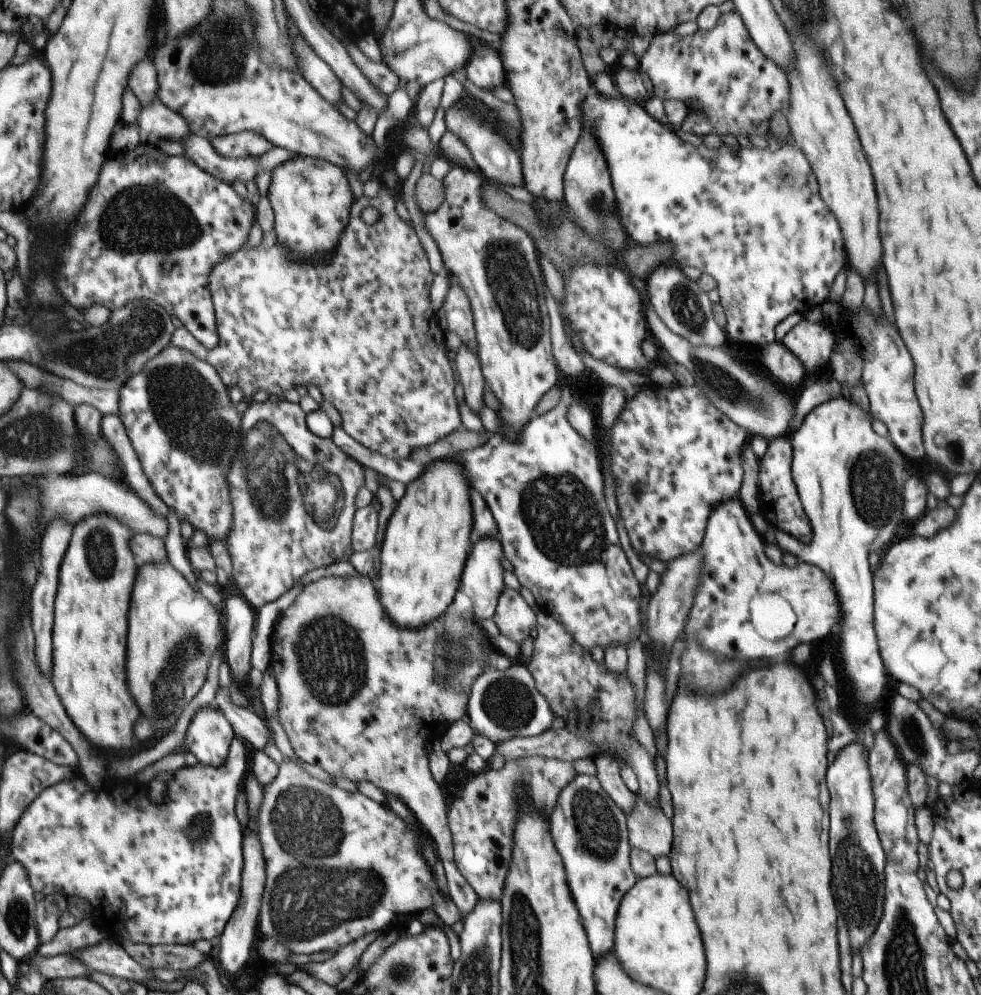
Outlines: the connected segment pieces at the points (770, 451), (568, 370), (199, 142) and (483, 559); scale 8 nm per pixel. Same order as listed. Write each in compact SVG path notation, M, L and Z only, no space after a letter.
M777 437L768 441L765 454L757 459L758 513L764 517L769 526L775 526L777 530L783 530L791 536L811 536L811 526L809 526L807 516L799 504L799 498L797 498L790 474L791 460L792 449L789 440L785 437Z
M544 282L543 296L545 296L545 306L547 306L547 315L550 324L551 353L556 366L566 378L578 376L584 371L585 366L581 362L581 358L574 352L570 344L567 343L561 325L561 317L557 310L557 304L555 304L555 299L549 294Z
M189 132L189 134L183 138L181 145L184 150L183 154L187 159L191 160L191 162L198 168L201 168L201 170L205 170L207 174L211 174L213 178L217 178L217 180L221 180L221 182L227 182L227 184L232 184L235 180L247 183L254 180L255 176L257 176L261 170L273 170L275 166L282 164L285 160L289 160L291 156L295 156L295 154L287 152L285 148L274 147L271 148L269 152L263 152L262 156L256 158L238 157L231 159L216 154L209 141L205 138L201 138L201 136L197 136L197 134L193 134L193 132Z
M481 538L467 556L461 574L461 592L471 601L471 614L476 620L490 619L497 598L504 588L498 538Z

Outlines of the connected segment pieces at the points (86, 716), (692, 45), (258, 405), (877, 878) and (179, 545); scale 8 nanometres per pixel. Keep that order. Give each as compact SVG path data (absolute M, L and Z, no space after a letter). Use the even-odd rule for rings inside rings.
M89 516L89 518L83 518L79 520L75 526L73 526L73 536L69 540L69 546L65 550L65 556L61 560L61 566L59 566L59 576L57 576L57 594L55 594L55 612L53 612L53 690L57 692L61 704L63 704L63 710L67 712L67 716L71 718L71 722L75 724L75 728L97 748L101 750L113 750L113 752L121 752L121 750L127 750L129 746L135 744L135 738L131 734L131 728L139 716L137 712L137 706L135 702L131 700L129 692L127 692L127 686L125 686L125 676L123 676L123 664L125 664L125 634L127 634L127 606L129 606L129 594L131 594L131 586L133 586L133 578L135 578L135 572L137 572L137 566L133 562L133 554L129 550L129 538L131 538L131 531L125 524L121 524L119 520L113 520L111 516ZM71 582L79 582L83 592L71 592Z
M734 9L720 14L709 29L699 27L691 36L679 36L673 31L653 35L636 70L649 78L657 98L677 100L683 105L689 100L699 102L699 110L688 109L679 128L700 138L705 134L755 134L765 138L769 118L777 112L785 115L789 108L785 73L761 54Z
M275 397L265 402L251 400L239 418L239 453L225 472L232 510L224 546L235 585L254 611L280 598L305 573L345 559L350 547L352 520L357 512L354 502L359 488L364 486L363 469L329 437L312 434L306 426L305 416L298 404Z
M849 742L838 750L827 766L825 782L829 790L829 858L833 902L837 914L847 924L849 952L860 954L882 916L885 867L885 856L873 825L871 778L861 742Z
M169 510L165 520L167 520L168 526L167 534L163 540L166 560L185 578L191 588L198 592L195 582L196 573L191 571L190 563L186 558L186 543L180 535L179 518Z

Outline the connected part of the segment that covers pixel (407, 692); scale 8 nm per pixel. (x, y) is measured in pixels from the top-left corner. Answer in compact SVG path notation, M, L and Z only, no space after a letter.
M358 574L354 577L349 576L345 578L338 576L321 578L317 580L317 582L311 582L303 586L297 597L293 598L293 602L278 616L277 625L274 627L271 640L269 672L273 674L275 686L277 686L278 722L287 736L293 753L301 761L313 766L318 766L325 774L329 775L329 777L340 776L353 783L371 782L379 791L391 794L391 796L402 801L413 815L415 823L420 827L420 830L425 832L426 836L431 840L435 851L437 851L436 857L440 860L443 865L443 871L445 872L449 899L455 904L455 908L457 908L457 912L459 912L460 921L462 921L469 912L473 912L473 906L477 904L478 898L471 889L471 886L467 884L465 878L461 877L461 874L459 874L455 867L452 854L452 839L446 822L445 805L440 794L440 788L433 782L430 776L427 754L425 754L425 744L438 740L445 729L454 722L464 720L468 702L468 695L465 694L465 692L453 692L452 688L448 688L449 682L447 682L447 680L439 679L440 681L438 681L433 677L432 663L435 658L434 643L437 637L443 634L443 626L445 626L445 624L443 624L443 618L440 617L429 622L429 624L425 624L425 628L421 626L419 630L397 628L397 626L393 626L393 622L389 622L385 610L381 610L381 604L379 604L377 600L377 594L375 594L375 590L373 590L369 577Z

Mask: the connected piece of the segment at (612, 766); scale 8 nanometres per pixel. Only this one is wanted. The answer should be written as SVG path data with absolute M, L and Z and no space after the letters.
M600 753L594 758L596 778L600 782L605 794L615 802L623 815L627 814L633 806L633 793L629 792L620 778L619 764L611 754Z

